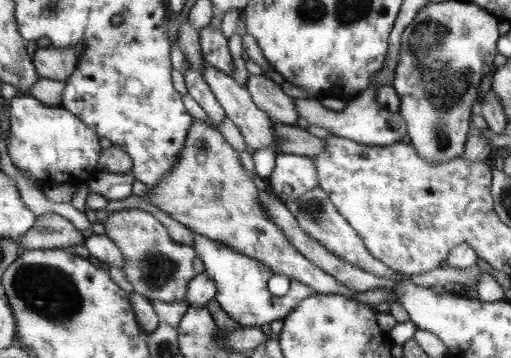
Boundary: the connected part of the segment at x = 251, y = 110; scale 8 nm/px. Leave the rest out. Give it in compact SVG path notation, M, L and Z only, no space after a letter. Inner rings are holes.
M206 61L203 62L203 69L201 70L203 79L209 85L212 93L216 96L218 103L224 108L226 117L228 117L242 132L244 136L245 144L250 148L260 150L260 148L268 148L272 150L274 154L280 154L276 151L276 137L274 137L274 131L272 131L272 121L266 113L259 110L252 101L252 96L246 91L246 86L238 85L232 76L227 75L225 72L214 68Z

